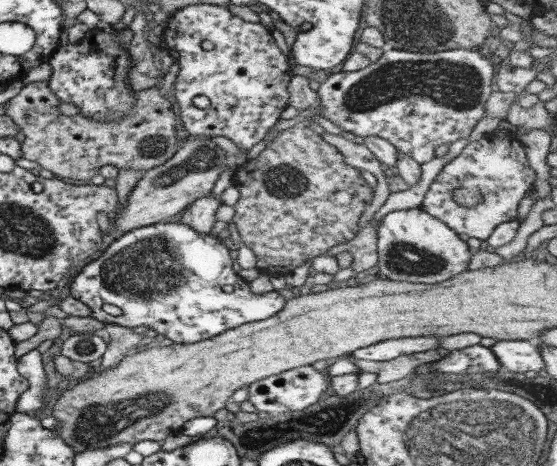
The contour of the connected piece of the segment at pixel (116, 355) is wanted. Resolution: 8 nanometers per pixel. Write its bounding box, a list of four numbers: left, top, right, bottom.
[95,323,143,370]

